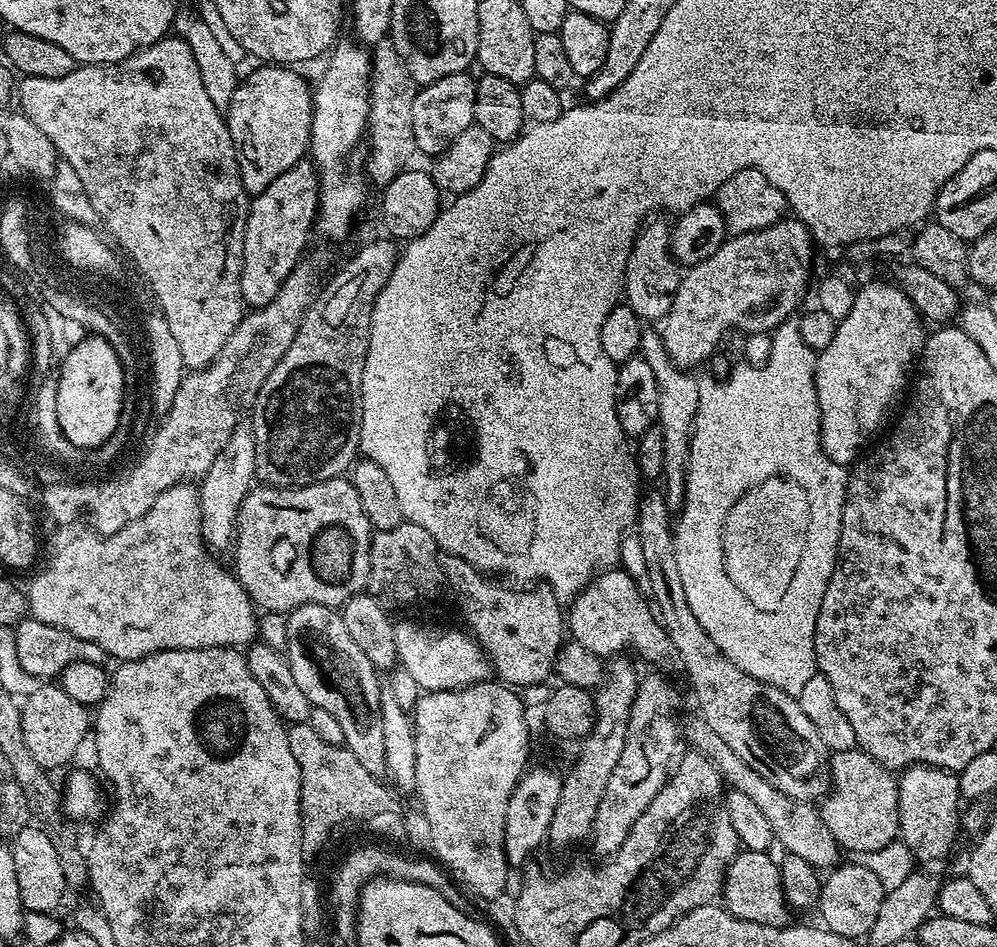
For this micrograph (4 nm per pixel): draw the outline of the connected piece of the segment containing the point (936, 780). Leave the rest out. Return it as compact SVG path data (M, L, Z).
M915 764L901 771L898 776L900 785L900 836L913 857L921 865L928 866L931 860L944 860L956 835L962 832L962 799L959 782L953 773L945 768L932 768L929 764Z

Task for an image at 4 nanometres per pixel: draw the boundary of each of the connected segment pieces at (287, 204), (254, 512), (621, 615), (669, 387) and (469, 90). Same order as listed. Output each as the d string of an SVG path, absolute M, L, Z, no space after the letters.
M311 159L299 160L286 174L278 174L266 190L251 197L248 221L244 231L244 261L240 293L249 309L265 308L278 294L286 278L301 263L308 231L314 228L316 213L320 211L320 178Z
M335 476L332 480L323 480L301 488L273 488L271 486L256 486L240 507L240 517L236 519L234 533L234 549L236 548L236 568L234 575L252 599L253 605L264 612L290 613L303 604L321 604L327 608L339 609L346 601L361 595L367 589L370 574L370 546L374 529L366 518L366 510L362 510L362 501L358 499L358 490L354 490L351 479Z
M619 567L609 568L593 576L592 580L567 605L566 628L571 639L601 658L612 658L625 653L622 652L624 650L632 650L650 664L673 663L676 651L669 635L660 624L649 601L645 597L642 598L635 580L620 571Z
M643 331L640 335L639 355L649 363L650 370L654 370L654 378L658 384L658 402L656 403L656 424L663 430L663 474L661 476L664 501L669 511L676 512L683 507L685 496L685 482L687 480L687 467L689 460L689 446L691 435L695 429L695 422L698 408L699 381L692 378L692 374L680 369L666 354L663 337L656 331Z
M471 71L446 74L446 78L438 78L434 82L423 85L414 98L414 142L416 151L422 157L435 158L441 156L466 130L474 123L474 94L477 77Z

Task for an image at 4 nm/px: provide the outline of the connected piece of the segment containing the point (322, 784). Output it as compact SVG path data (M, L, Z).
M306 722L291 725L288 737L290 754L294 754L300 771L300 829L305 857L318 855L335 836L359 828L389 845L400 844L407 838L408 824L396 801L397 793L381 777L369 774L351 750L330 746Z

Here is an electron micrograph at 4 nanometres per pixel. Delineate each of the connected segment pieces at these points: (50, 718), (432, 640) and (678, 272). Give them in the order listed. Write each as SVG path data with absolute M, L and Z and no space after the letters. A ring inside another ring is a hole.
M44 682L34 694L23 697L21 712L21 728L23 737L26 738L27 749L38 765L47 770L60 768L63 764L68 764L76 756L76 751L84 744L84 739L90 736L90 712L82 702L74 702L66 690L60 688L59 683Z
M412 620L396 624L394 642L399 667L410 670L421 689L449 692L455 688L469 688L471 684L483 684L489 679L488 657L467 631L457 628L431 628L428 624L415 624Z
M656 218L645 223L636 235L636 240L630 250L630 258L626 262L624 279L622 281L622 300L641 322L648 320L663 321L667 316L674 294L680 285L682 275L681 265L672 257L669 225L663 224L663 219Z

